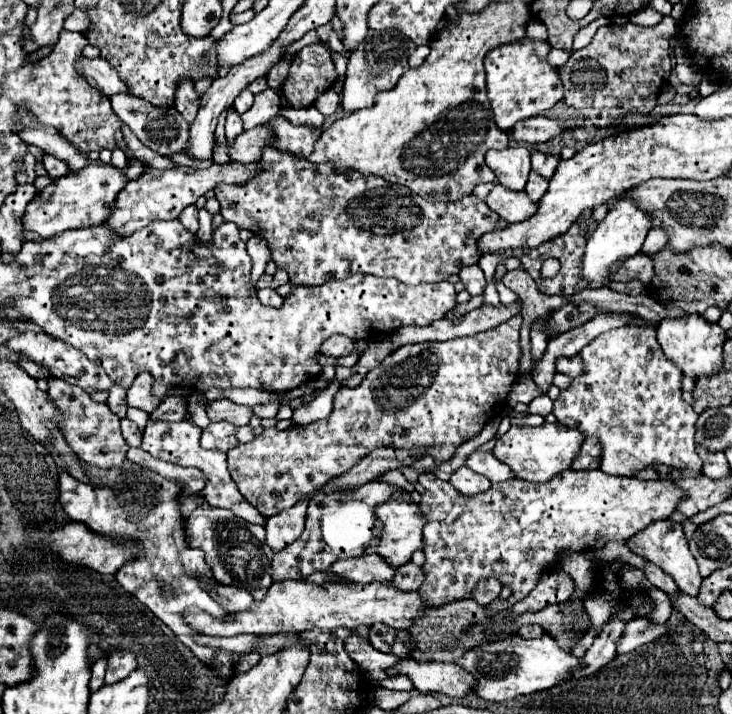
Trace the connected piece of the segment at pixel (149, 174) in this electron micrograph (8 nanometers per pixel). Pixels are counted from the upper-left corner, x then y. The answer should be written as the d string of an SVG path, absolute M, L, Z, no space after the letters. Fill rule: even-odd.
M225 163L225 165L211 165L209 169L193 169L193 167L173 167L173 169L165 169L165 171L145 171L139 179L129 181L127 187L117 195L117 205L111 211L107 225L117 231L119 235L131 235L147 225L151 225L153 221L161 221L161 219L177 219L179 213L187 207L193 205L201 195L205 195L207 191L215 189L219 183L245 183L247 179L251 179L251 175L255 175L259 167L255 163L249 165L241 165L241 163Z

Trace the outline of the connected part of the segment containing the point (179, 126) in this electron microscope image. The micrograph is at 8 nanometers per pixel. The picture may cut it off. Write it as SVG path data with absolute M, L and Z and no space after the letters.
M113 95L111 105L113 105L113 111L117 113L117 117L123 123L127 123L131 127L131 131L139 137L139 141L143 145L147 145L151 151L155 151L159 155L183 151L187 137L189 137L189 123L173 107L153 107L145 99L139 99L133 95Z

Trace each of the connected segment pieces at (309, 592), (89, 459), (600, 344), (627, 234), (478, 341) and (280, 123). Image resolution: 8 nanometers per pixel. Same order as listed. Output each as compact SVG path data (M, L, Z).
M277 581L267 591L265 599L255 603L253 609L243 611L239 615L229 615L227 619L213 619L205 611L191 607L185 611L187 623L205 633L217 637L233 637L241 633L249 635L275 635L275 633L303 633L307 629L335 629L335 627L359 627L359 625L375 625L387 623L395 629L407 629L411 619L425 607L417 591L397 591L391 583L369 583L359 587L343 587L343 585L327 585L315 587L303 581Z
M57 377L49 379L47 397L63 411L61 431L81 461L101 467L101 469L111 469L111 467L123 465L129 445L121 435L119 417L107 407L107 403L91 401L89 393L85 393L81 387L75 387L75 385L71 385L63 379L57 379Z
M627 325L611 329L595 337L579 353L583 359L583 375L575 377L567 389L561 391L553 403L553 415L565 427L575 427L583 437L597 437L601 443L601 471L607 475L633 477L639 471L663 463L675 469L693 469L701 471L701 457L695 451L695 423L697 413L681 397L681 379L683 373L665 359L659 343L657 329L653 325Z
M623 199L621 203L617 203L607 217L599 223L599 227L591 233L591 237L587 239L587 249L583 255L583 267L579 277L587 283L601 283L601 285L609 285L609 277L611 277L611 269L621 263L623 259L629 259L633 255L639 253L645 235L651 229L651 219L647 213L639 211L637 205L631 199Z
M511 317L507 323L501 323L499 327L479 335L441 343L409 343L399 347L387 359L383 359L379 367L371 369L359 387L341 387L337 391L329 419L315 421L311 425L291 425L285 431L271 427L257 435L255 441L231 449L227 453L227 463L233 481L237 483L241 495L255 505L259 513L271 517L277 515L277 511L293 507L329 479L343 475L355 463L359 463L359 459L379 447L427 451L427 455L413 459L413 469L419 473L429 473L435 465L451 461L459 445L479 435L487 421L505 411L509 391L519 379L519 327L521 317Z
M281 113L263 123L271 133L271 145L279 147L281 151L299 155L299 157L309 157L313 151L313 145L319 141L321 127L309 127L309 125L293 125L287 121Z

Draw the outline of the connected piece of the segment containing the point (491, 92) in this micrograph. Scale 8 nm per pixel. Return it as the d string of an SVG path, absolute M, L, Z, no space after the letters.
M525 37L519 43L501 45L495 51L497 53L487 53L485 57L487 95L495 113L495 123L503 131L511 129L517 121L539 115L549 107L553 107L557 101L561 101L563 87L557 77L557 67L551 67L545 61L547 53L551 51L549 43Z

